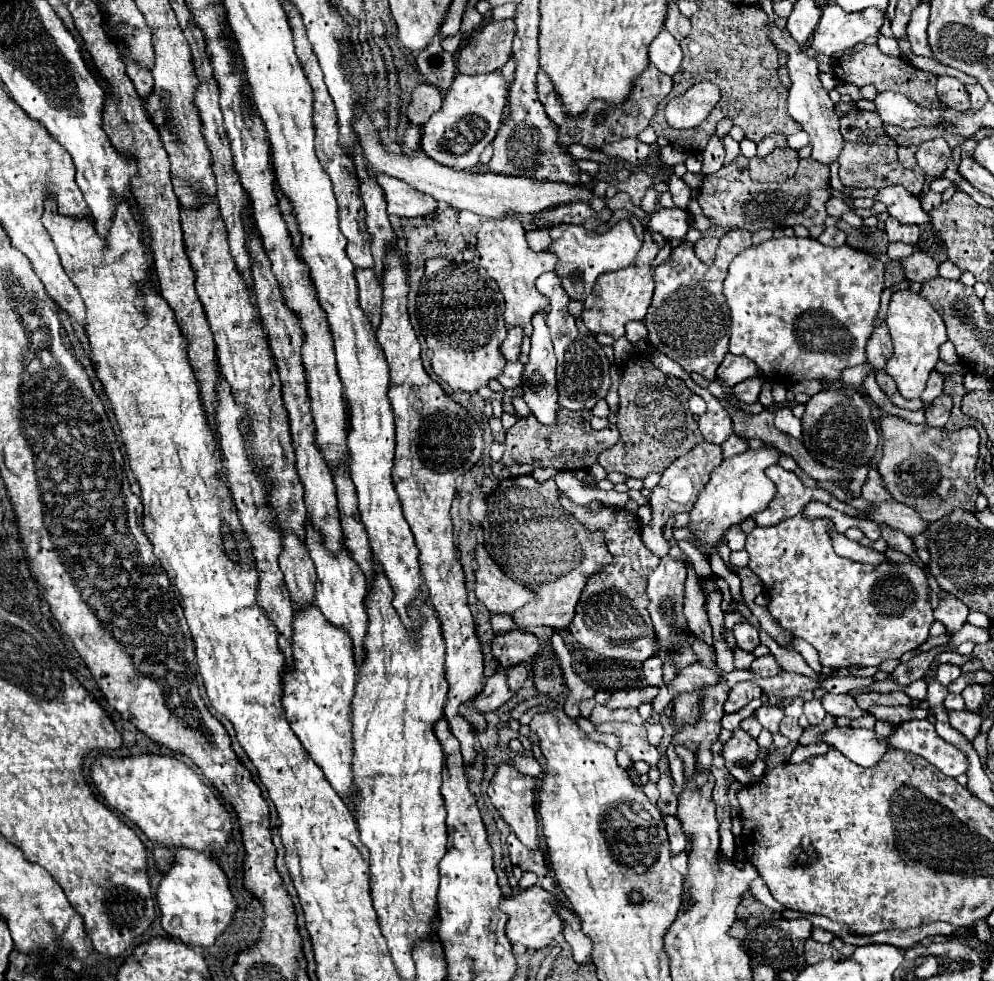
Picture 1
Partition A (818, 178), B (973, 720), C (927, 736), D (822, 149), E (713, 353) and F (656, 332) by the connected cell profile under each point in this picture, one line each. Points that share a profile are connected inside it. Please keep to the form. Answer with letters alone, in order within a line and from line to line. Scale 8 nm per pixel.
A
B
C
D
E F

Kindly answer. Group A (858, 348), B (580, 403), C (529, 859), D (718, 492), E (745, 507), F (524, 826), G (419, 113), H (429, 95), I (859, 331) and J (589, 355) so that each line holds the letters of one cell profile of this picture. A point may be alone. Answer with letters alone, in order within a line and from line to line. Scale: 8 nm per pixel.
A I
B J
C
D E
F
G H

